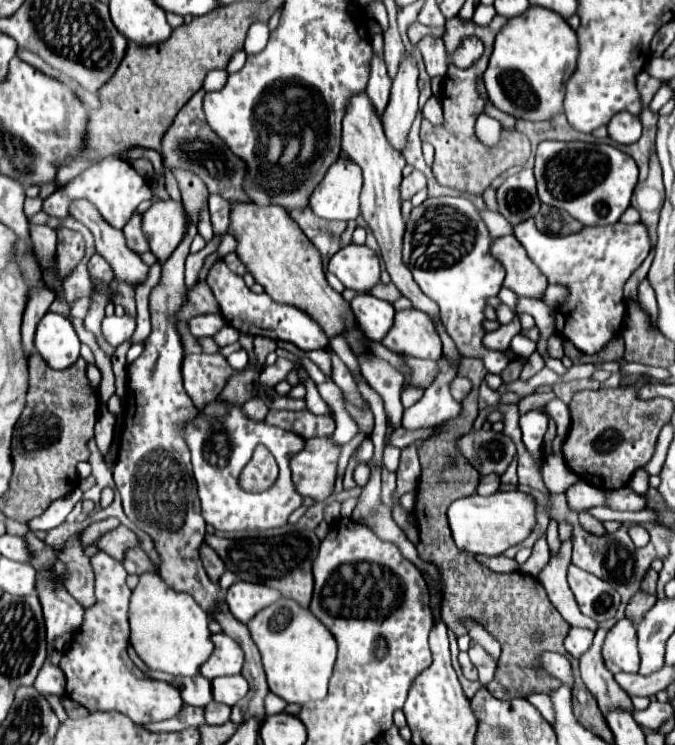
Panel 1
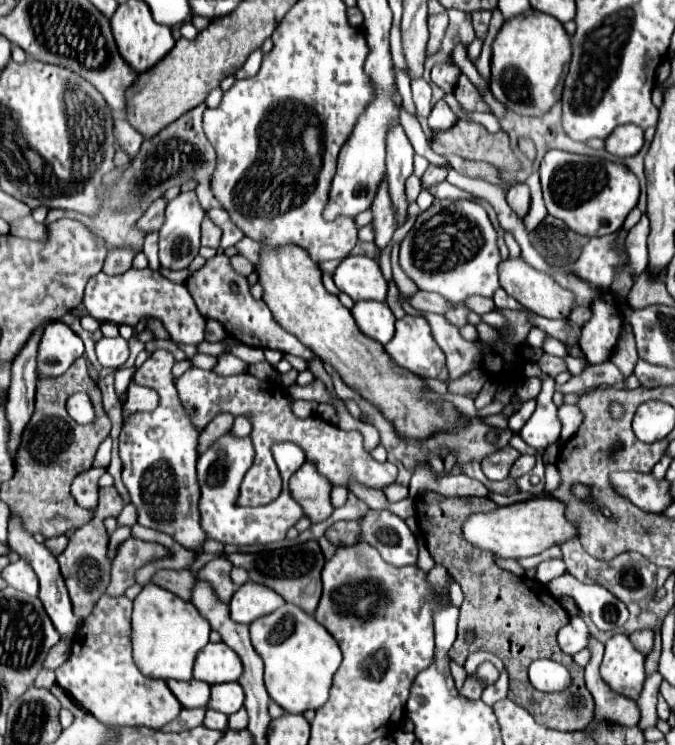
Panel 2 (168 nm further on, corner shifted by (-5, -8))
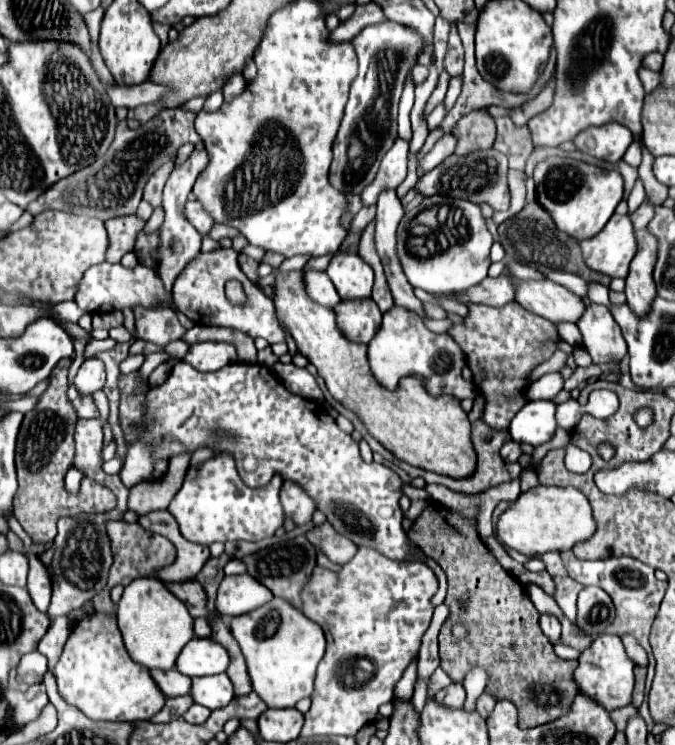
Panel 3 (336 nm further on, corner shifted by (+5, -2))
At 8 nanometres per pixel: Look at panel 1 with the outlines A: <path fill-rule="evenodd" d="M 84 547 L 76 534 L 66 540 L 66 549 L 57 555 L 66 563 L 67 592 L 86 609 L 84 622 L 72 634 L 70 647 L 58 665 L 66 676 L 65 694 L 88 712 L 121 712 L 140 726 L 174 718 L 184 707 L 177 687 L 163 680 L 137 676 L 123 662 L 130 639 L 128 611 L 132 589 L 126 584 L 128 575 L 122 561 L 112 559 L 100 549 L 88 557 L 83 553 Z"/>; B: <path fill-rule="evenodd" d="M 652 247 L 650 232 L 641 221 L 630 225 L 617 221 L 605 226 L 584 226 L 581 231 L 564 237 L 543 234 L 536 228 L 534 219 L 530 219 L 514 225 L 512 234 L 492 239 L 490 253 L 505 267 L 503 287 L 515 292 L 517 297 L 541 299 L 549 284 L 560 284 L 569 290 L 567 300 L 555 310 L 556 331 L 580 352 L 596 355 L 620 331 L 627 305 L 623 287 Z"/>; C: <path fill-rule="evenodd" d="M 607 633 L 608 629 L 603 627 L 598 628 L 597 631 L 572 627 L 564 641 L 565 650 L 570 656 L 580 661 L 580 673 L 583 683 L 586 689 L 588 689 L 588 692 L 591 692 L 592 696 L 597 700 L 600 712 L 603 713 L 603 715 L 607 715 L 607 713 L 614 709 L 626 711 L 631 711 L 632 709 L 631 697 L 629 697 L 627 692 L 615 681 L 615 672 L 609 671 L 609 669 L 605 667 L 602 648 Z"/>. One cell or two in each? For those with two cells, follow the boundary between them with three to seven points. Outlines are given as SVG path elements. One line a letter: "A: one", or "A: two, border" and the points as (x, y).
A: two, border (90, 557), (89, 562), (93, 573), (95, 600), (86, 609)
B: two, border (513, 233), (528, 257), (545, 276), (548, 284)
C: two, border (594, 631), (591, 644), (580, 656), (580, 660)

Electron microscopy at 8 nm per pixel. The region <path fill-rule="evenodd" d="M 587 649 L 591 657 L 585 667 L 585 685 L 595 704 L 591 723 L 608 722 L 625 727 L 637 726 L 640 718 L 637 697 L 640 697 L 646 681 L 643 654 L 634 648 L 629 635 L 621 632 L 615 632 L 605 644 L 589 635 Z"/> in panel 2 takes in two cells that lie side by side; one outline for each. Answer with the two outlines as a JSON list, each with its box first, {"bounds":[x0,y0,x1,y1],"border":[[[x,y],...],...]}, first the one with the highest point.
[{"bounds":[599,632,646,701],"border":[[[615,632],[605,643],[599,674],[617,695],[637,701],[646,681],[645,659],[630,642],[629,635]]]},{"bounds":[585,635,640,727],"border":[[[589,635],[587,649],[591,657],[585,667],[585,685],[594,701],[594,714],[591,723],[608,722],[625,727],[637,726],[640,718],[637,701],[612,692],[599,674],[604,659],[605,644]]]}]

